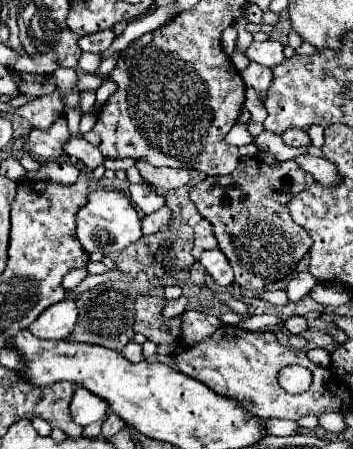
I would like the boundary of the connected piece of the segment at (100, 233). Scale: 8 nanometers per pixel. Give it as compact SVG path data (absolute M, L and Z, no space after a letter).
M98 189L98 191L88 193L88 203L78 213L76 235L88 253L94 253L94 251L98 251L102 255L120 253L130 243L134 243L142 237L140 217L138 217L138 211L134 209L134 205L122 193Z

